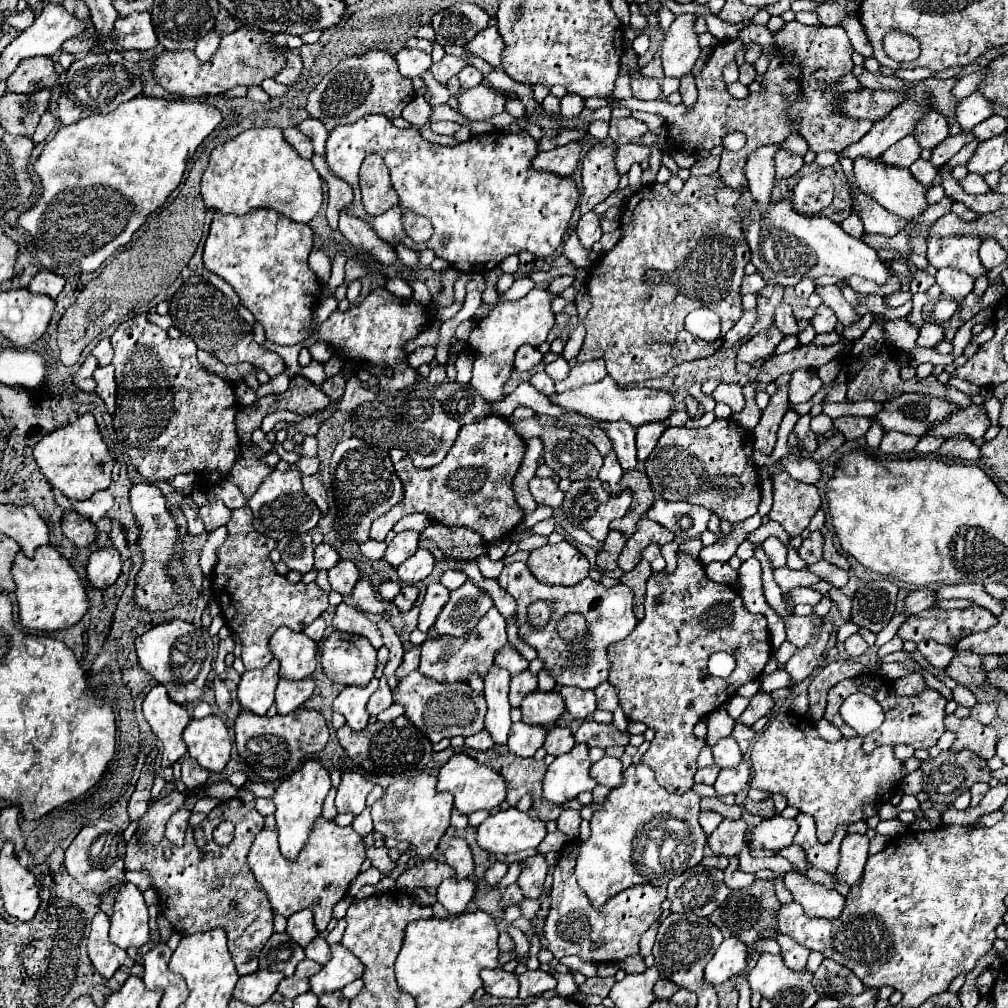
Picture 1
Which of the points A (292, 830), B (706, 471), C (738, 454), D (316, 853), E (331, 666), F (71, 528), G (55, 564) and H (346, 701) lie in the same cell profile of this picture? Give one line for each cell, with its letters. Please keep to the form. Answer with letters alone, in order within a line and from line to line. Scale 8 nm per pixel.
A
B C
D
E
F
G
H

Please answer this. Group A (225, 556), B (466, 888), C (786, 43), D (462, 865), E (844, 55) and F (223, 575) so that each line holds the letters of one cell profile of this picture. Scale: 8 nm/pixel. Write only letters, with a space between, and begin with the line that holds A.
A F
B
C E
D

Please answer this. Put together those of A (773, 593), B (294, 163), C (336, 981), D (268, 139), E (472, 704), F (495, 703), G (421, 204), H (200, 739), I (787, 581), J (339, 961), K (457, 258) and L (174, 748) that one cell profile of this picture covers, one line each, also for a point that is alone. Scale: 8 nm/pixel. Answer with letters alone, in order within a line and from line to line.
A
B D
C J
E
F
G K
H
I
L

